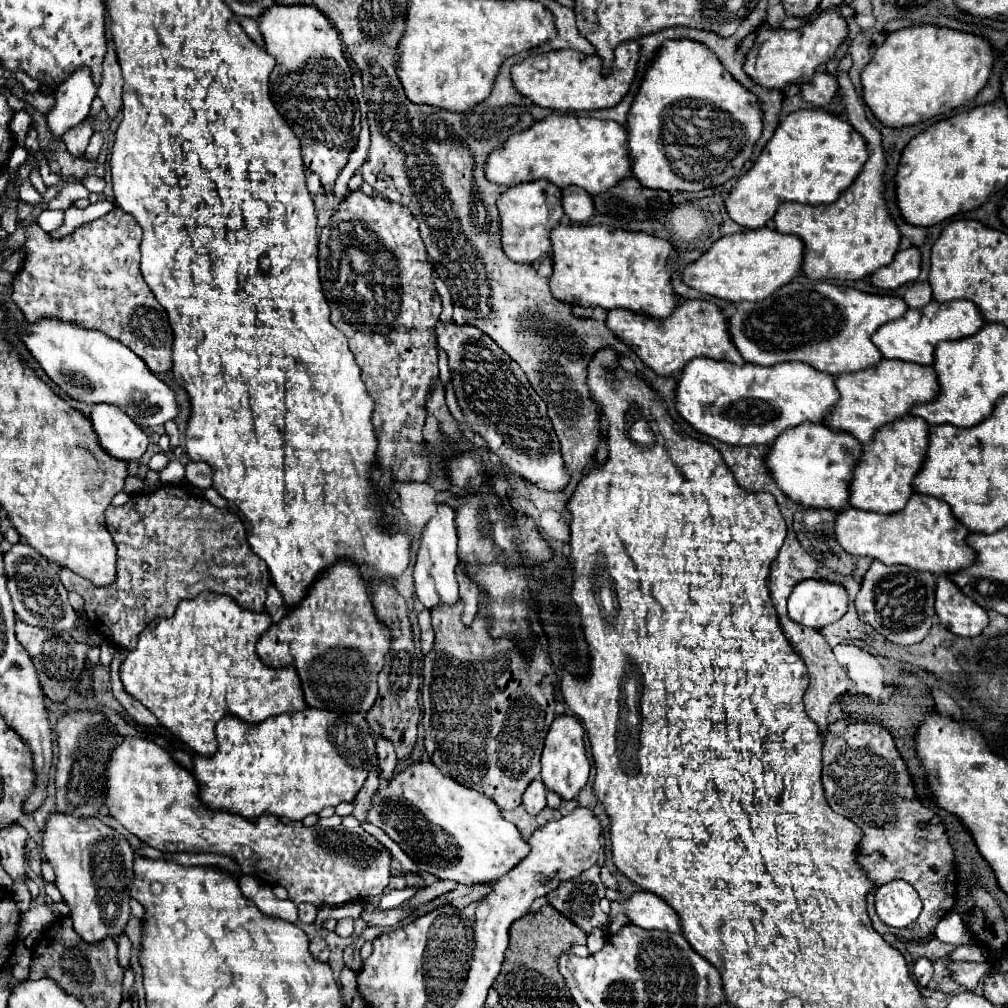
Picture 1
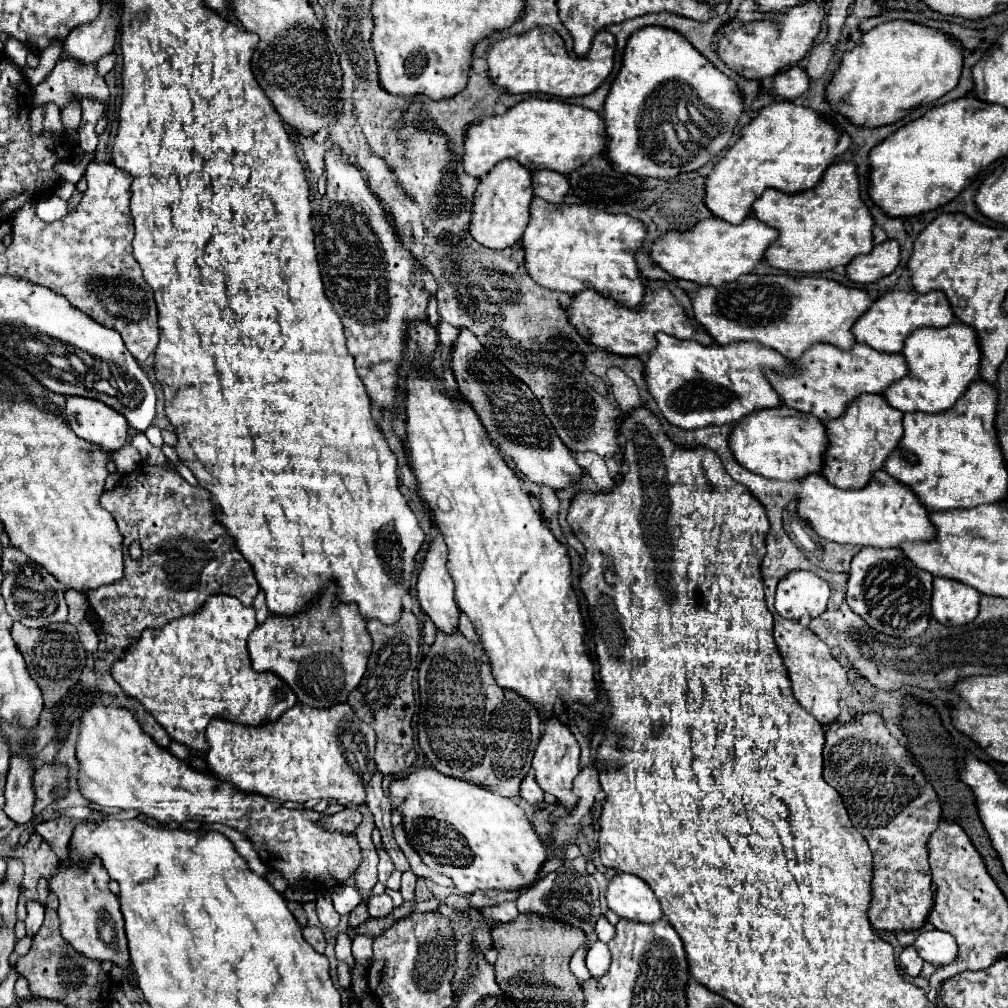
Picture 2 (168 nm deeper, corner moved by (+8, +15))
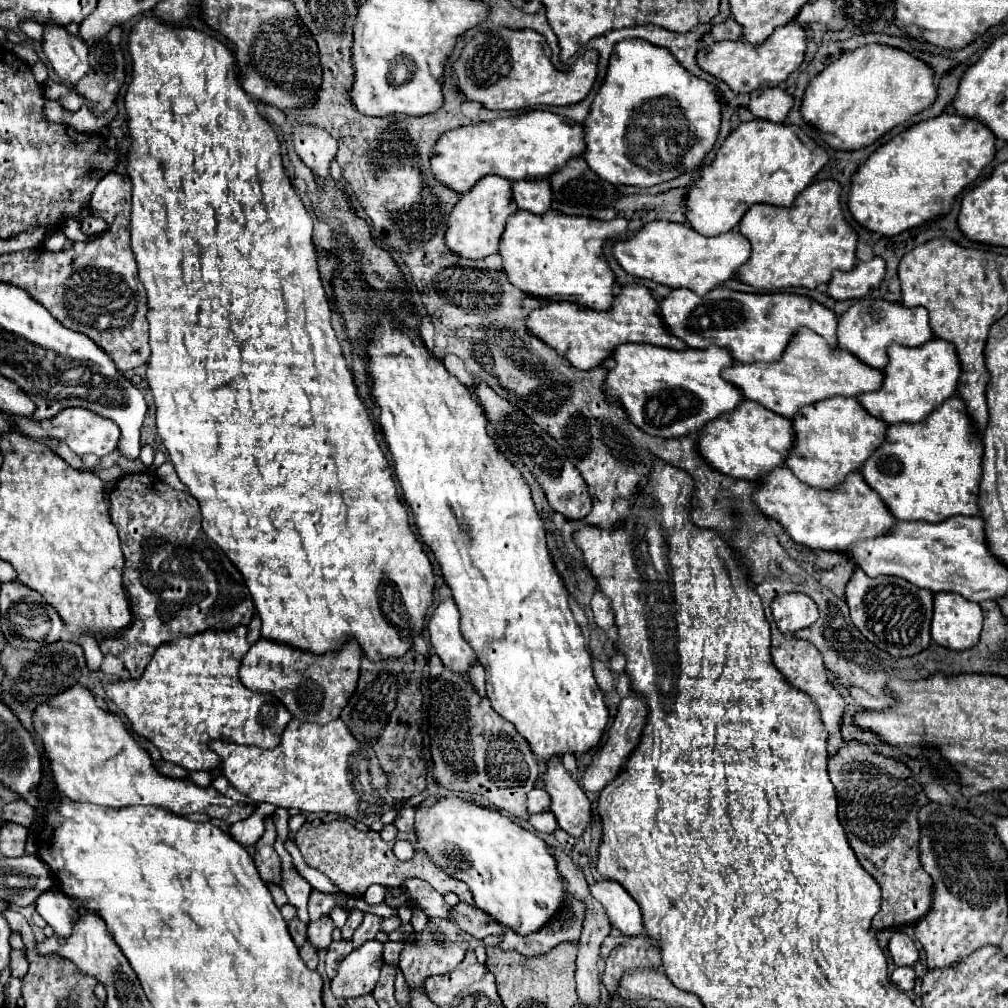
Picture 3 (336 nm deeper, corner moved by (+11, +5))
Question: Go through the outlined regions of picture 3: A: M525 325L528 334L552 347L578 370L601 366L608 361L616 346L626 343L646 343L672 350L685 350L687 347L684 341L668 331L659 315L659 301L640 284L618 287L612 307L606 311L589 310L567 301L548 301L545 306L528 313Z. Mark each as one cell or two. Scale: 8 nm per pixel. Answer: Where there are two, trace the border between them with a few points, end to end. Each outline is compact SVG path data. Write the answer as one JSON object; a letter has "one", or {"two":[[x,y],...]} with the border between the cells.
{"A":"one"}

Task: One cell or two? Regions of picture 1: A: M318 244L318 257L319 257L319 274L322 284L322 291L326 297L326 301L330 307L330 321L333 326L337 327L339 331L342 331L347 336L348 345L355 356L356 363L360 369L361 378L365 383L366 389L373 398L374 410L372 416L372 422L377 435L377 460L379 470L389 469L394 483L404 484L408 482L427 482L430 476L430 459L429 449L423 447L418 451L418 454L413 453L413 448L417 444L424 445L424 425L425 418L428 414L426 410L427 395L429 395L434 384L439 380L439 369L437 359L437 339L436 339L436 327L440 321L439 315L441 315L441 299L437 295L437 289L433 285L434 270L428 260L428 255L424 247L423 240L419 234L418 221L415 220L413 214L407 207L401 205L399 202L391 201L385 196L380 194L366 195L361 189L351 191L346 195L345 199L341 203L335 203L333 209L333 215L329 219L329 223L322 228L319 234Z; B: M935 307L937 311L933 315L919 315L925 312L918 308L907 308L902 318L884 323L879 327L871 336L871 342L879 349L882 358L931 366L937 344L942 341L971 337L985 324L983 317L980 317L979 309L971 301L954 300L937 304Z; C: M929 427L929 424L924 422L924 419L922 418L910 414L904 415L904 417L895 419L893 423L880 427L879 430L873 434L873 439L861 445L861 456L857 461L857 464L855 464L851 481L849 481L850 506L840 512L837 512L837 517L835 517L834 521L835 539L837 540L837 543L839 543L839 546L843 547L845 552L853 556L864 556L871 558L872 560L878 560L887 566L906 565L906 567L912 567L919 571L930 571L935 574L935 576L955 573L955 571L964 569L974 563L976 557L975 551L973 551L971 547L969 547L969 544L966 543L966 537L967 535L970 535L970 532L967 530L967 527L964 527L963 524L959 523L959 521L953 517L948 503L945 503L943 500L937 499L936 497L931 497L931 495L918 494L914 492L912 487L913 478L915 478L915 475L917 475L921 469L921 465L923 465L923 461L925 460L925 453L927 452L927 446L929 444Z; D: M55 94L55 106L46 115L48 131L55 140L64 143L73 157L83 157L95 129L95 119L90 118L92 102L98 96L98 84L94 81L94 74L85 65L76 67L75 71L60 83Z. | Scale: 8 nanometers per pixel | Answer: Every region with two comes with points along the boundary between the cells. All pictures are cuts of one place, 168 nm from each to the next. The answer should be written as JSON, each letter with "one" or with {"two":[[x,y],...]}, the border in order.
{"A":"one","B":"one","C":{"two":[[914,492],[898,510],[890,513],[862,510],[850,506]]},"D":{"two":[[89,118],[84,118],[74,124],[62,136],[61,140]]}}

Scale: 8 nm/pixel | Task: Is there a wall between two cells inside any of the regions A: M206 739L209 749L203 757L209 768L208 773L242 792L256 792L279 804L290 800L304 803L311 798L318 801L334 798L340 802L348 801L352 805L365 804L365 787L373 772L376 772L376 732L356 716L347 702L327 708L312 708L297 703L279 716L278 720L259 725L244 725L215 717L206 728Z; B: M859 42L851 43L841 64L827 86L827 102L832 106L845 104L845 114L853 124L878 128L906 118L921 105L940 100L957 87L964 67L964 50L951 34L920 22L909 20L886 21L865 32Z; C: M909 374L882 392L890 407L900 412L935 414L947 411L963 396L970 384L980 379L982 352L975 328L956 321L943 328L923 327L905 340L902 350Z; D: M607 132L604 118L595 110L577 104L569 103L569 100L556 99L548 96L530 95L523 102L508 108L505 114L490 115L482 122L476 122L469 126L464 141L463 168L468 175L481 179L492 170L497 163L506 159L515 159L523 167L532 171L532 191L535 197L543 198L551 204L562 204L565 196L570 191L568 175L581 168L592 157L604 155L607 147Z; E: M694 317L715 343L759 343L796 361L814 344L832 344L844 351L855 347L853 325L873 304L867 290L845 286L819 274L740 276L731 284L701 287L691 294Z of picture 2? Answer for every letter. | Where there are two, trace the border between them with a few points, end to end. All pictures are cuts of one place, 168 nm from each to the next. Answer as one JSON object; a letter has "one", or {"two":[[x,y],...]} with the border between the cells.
{"A":"one","B":"one","C":"one","D":{"two":[[532,172],[536,169],[545,168],[567,175]]},"E":"one"}

